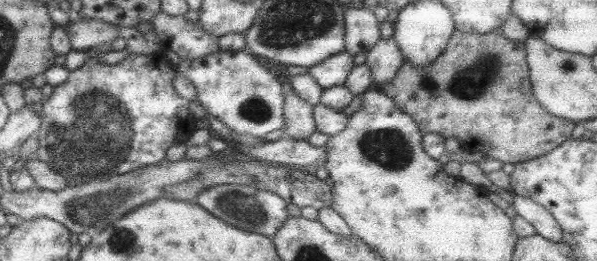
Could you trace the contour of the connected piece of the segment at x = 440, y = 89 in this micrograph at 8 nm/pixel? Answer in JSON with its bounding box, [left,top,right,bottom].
[371,29,575,165]

